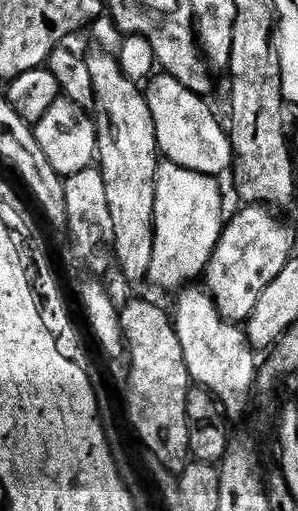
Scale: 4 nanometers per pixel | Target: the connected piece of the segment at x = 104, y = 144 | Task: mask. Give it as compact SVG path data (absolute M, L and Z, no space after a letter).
M94 53L88 55L87 61L93 85L92 109L97 123L97 158L107 184L111 221L115 224L113 253L116 265L121 265L127 281L144 283L149 276L151 252L155 248L153 217L159 161L155 120L142 87L122 74L120 61L111 54Z

